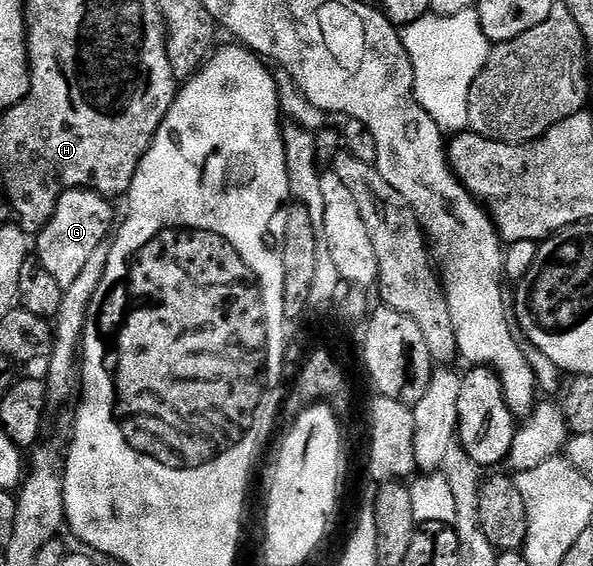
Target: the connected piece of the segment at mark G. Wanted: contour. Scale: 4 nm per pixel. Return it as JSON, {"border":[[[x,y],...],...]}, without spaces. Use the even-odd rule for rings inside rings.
{"border":[[[68,190],[63,192],[63,196],[59,196],[51,220],[42,228],[40,234],[36,235],[35,257],[41,261],[43,268],[47,268],[47,272],[51,272],[54,280],[59,280],[62,288],[75,284],[75,279],[79,272],[83,272],[91,252],[106,245],[114,229],[113,210],[109,206],[112,206],[110,199],[95,193],[94,190]]]}

